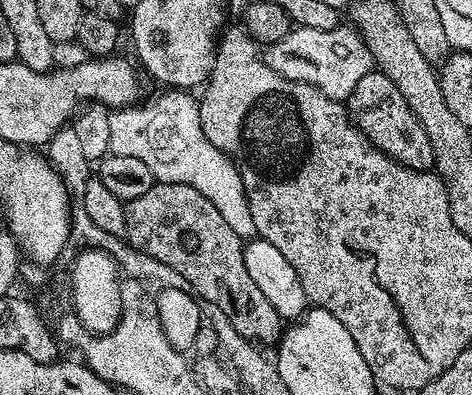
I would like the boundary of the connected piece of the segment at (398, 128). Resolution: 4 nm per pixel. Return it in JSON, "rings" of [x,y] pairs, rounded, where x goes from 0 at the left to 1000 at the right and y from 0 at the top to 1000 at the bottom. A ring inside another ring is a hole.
{"rings":[[[788,182],[771,192],[754,223],[731,251],[729,266],[739,286],[744,309],[799,380],[809,380],[826,400],[837,400],[852,420],[871,430],[919,430],[919,387],[907,354],[907,334],[881,304],[873,273],[847,243],[847,223],[822,203],[807,182]]]}

